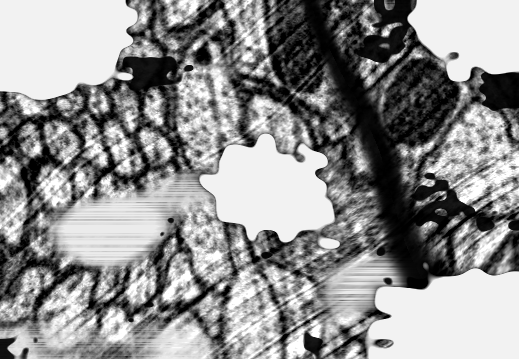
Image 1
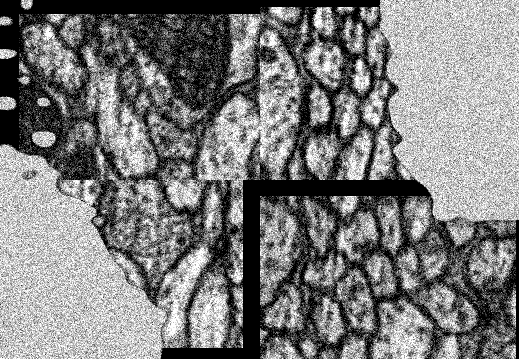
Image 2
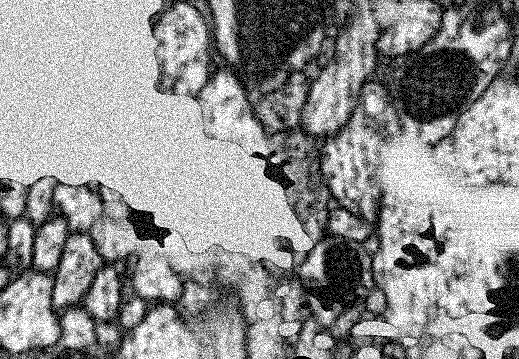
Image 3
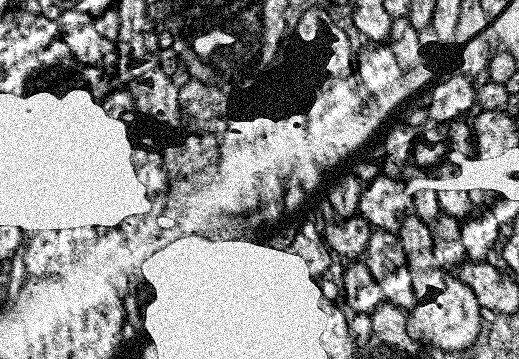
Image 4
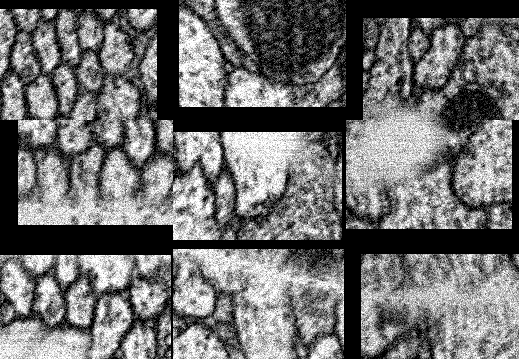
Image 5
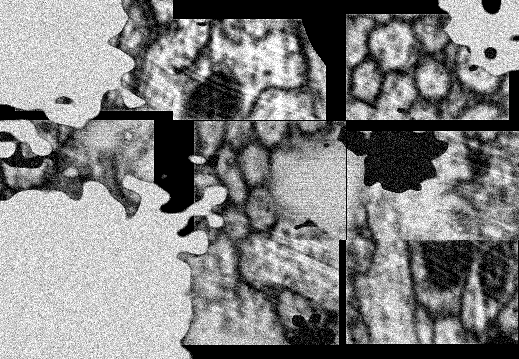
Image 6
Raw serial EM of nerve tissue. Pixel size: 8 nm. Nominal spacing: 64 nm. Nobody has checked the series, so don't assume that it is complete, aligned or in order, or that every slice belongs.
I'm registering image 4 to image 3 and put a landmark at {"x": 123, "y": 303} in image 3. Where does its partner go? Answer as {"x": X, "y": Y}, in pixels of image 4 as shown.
{"x": 342, "y": 285}

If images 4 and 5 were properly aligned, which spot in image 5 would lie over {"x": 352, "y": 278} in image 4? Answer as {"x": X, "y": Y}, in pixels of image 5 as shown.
{"x": 147, "y": 329}

